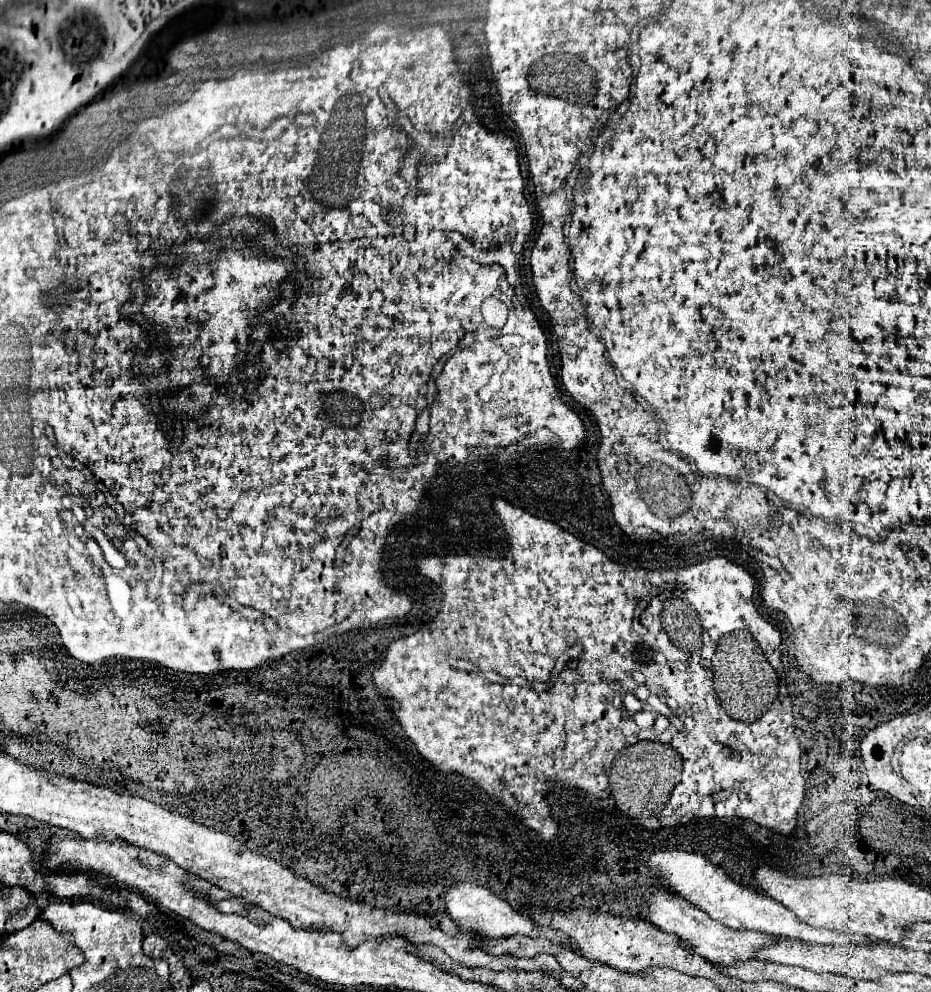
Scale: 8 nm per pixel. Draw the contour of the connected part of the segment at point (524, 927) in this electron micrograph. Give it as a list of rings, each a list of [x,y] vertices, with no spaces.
[[[455,882],[453,886],[449,886],[443,892],[445,904],[447,904],[447,912],[459,922],[459,926],[463,930],[477,930],[489,938],[507,938],[507,936],[531,936],[531,938],[547,938],[553,944],[563,944],[569,946],[567,940],[563,940],[563,936],[559,936],[559,930],[553,928],[545,928],[545,926],[537,926],[533,924],[527,916],[515,912],[505,900],[501,900],[499,896],[495,896],[489,888],[475,884],[475,882]]]

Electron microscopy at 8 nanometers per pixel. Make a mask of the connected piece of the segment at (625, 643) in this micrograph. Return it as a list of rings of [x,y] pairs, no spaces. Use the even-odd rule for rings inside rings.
[[[497,498],[493,502],[493,508],[497,510],[497,514],[499,514],[499,518],[505,526],[505,532],[509,534],[509,546],[511,548],[509,548],[507,558],[487,558],[485,568],[481,568],[481,558],[477,558],[477,556],[421,556],[419,554],[417,556],[419,572],[423,576],[431,578],[433,582],[441,584],[443,590],[445,590],[442,608],[433,619],[435,621],[424,624],[414,633],[404,636],[403,640],[400,638],[397,642],[393,642],[385,652],[385,662],[373,672],[375,686],[381,692],[389,694],[399,704],[399,708],[395,710],[395,716],[397,716],[397,720],[401,720],[403,732],[407,732],[407,738],[413,742],[417,752],[421,756],[425,756],[425,760],[431,762],[437,770],[459,772],[459,774],[471,778],[483,792],[487,792],[491,796],[497,796],[503,802],[509,802],[513,814],[519,814],[531,830],[535,830],[543,840],[549,842],[557,834],[557,826],[555,826],[557,822],[551,818],[549,802],[545,798],[547,780],[563,780],[565,784],[579,788],[579,764],[587,764],[587,768],[583,770],[583,788],[581,790],[591,794],[595,800],[601,802],[601,806],[593,806],[593,810],[597,812],[597,810],[615,808],[615,800],[613,800],[611,790],[609,790],[611,762],[615,760],[615,756],[619,752],[623,752],[623,748],[631,748],[631,744],[643,744],[643,740],[647,740],[647,736],[653,736],[653,730],[639,730],[629,716],[623,716],[620,710],[612,705],[615,694],[623,698],[627,692],[633,692],[639,700],[645,703],[647,709],[650,709],[656,715],[664,715],[669,718],[669,726],[663,734],[659,734],[659,738],[665,740],[667,744],[671,744],[671,748],[679,748],[679,752],[683,752],[683,760],[687,760],[687,764],[683,768],[683,780],[681,782],[687,784],[689,790],[697,792],[699,796],[703,796],[703,794],[705,796],[707,794],[715,796],[715,816],[723,816],[723,818],[741,816],[741,818],[749,818],[755,824],[759,824],[763,828],[769,828],[769,830],[793,832],[795,826],[797,826],[797,810],[803,802],[803,776],[801,776],[801,770],[799,770],[801,750],[799,750],[799,742],[793,734],[793,710],[791,710],[789,694],[779,696],[779,700],[775,700],[775,708],[767,708],[767,712],[763,712],[763,716],[759,716],[759,720],[735,720],[735,716],[727,716],[727,708],[723,708],[723,704],[719,704],[719,698],[715,696],[715,692],[717,692],[715,648],[719,644],[723,644],[723,640],[727,640],[727,636],[735,636],[735,632],[751,632],[747,636],[755,636],[755,640],[759,640],[759,644],[777,644],[777,646],[781,646],[779,630],[773,624],[769,624],[767,620],[763,620],[759,616],[759,612],[755,610],[755,604],[753,604],[755,580],[743,568],[739,568],[737,564],[729,562],[723,556],[715,556],[715,558],[705,560],[697,566],[667,568],[667,570],[631,570],[631,568],[625,568],[625,566],[615,564],[615,562],[601,562],[599,558],[607,558],[607,556],[599,556],[599,554],[603,554],[601,550],[597,550],[591,544],[581,542],[579,538],[571,536],[569,532],[565,532],[557,524],[535,518],[535,516],[523,512],[521,508],[511,506],[509,502],[505,502],[501,498]],[[577,640],[581,640],[579,642],[581,644],[581,654],[571,658],[565,664],[565,668],[553,676],[553,688],[533,688],[533,684],[527,684],[527,680],[529,682],[547,682],[551,678],[553,668],[555,668],[555,660],[563,652],[567,652],[567,648],[571,644],[575,644]],[[613,684],[619,684],[619,688],[613,690]],[[573,712],[595,712],[595,714],[591,716],[591,720],[587,720],[587,718],[577,718]]]

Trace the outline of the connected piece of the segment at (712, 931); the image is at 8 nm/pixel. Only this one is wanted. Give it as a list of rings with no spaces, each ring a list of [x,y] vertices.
[[[671,892],[651,894],[651,898],[641,904],[641,916],[645,920],[653,922],[663,932],[675,934],[679,938],[681,946],[697,952],[699,956],[703,956],[703,958],[707,958],[711,962],[721,962],[721,964],[735,964],[737,960],[751,960],[751,958],[755,958],[755,952],[759,948],[775,942],[773,936],[767,936],[763,932],[745,930],[745,928],[731,930],[729,926],[711,920],[709,914],[703,912],[701,908],[693,906],[691,902],[687,902],[681,896],[675,896]]]

